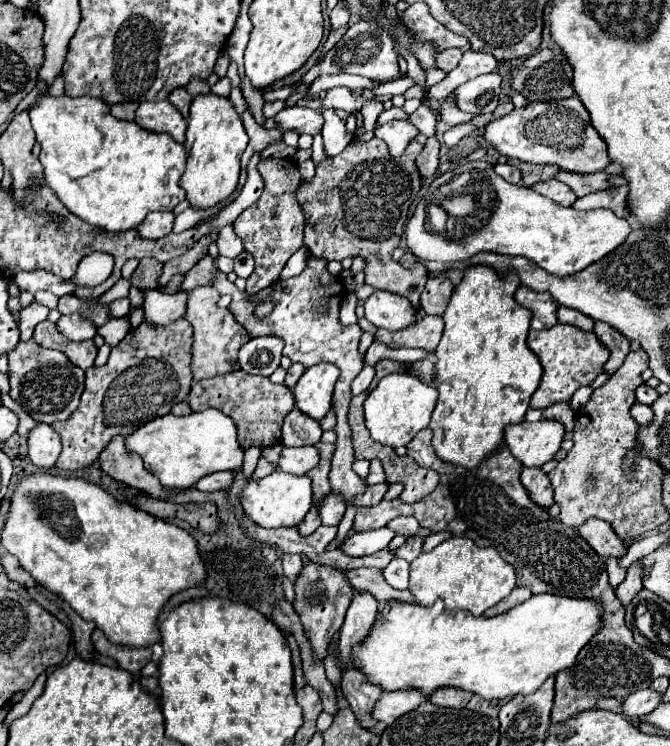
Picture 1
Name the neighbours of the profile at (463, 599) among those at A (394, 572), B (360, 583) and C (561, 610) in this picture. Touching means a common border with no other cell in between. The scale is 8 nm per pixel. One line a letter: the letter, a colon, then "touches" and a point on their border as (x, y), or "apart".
A: touches (409, 575)
B: touches (412, 595)
C: touches (447, 609)

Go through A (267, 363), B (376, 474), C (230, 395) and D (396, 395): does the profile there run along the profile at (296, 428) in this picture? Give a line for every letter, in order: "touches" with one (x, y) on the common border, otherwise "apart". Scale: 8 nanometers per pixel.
A: apart
B: apart
C: touches (282, 423)
D: apart

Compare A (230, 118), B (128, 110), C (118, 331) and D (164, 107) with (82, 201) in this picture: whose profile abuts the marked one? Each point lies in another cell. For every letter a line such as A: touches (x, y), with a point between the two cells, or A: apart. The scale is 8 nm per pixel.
A: touches (183, 171)
B: touches (118, 118)
C: apart
D: touches (158, 132)

